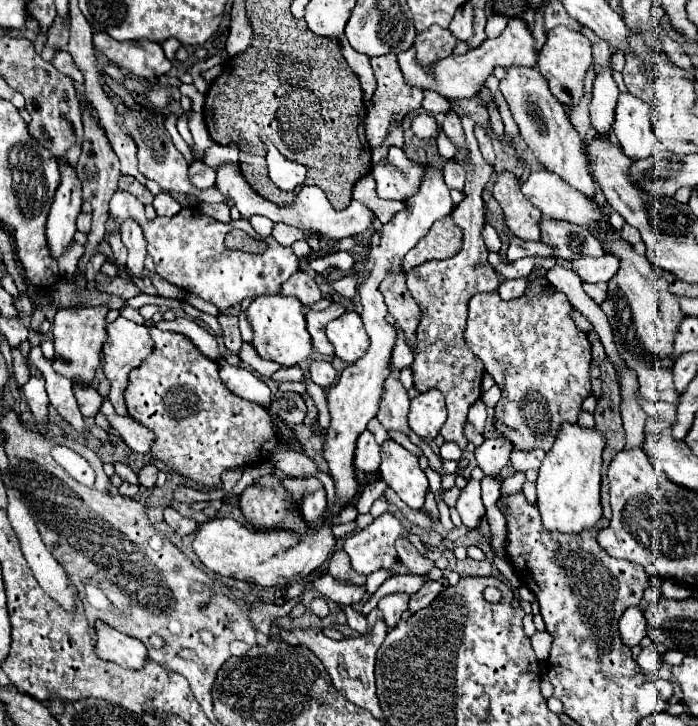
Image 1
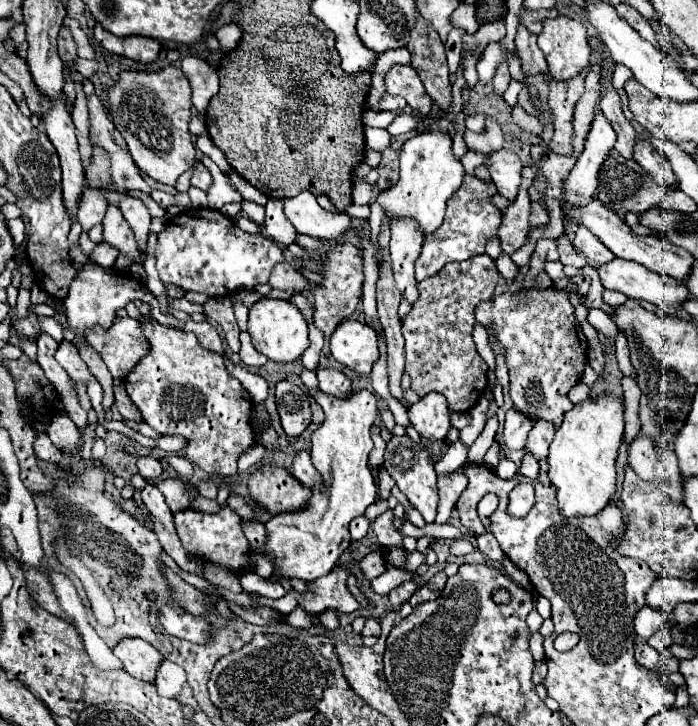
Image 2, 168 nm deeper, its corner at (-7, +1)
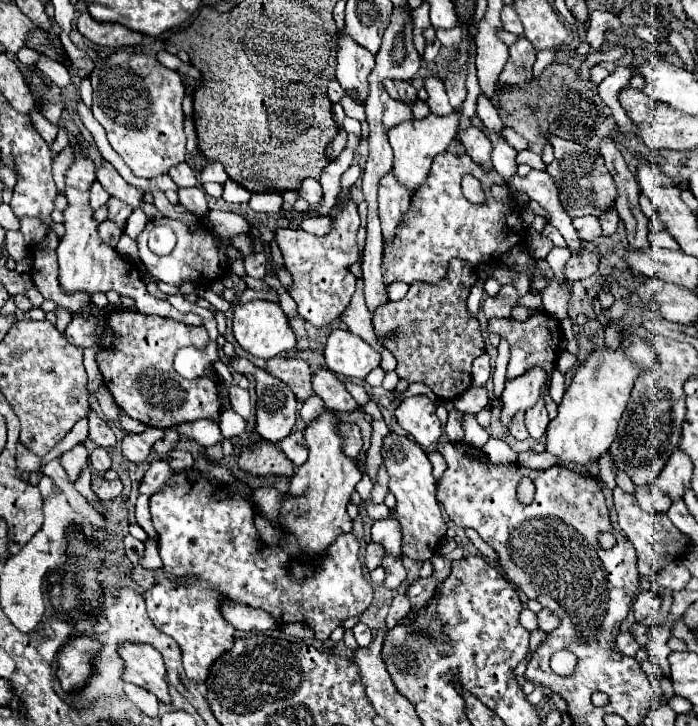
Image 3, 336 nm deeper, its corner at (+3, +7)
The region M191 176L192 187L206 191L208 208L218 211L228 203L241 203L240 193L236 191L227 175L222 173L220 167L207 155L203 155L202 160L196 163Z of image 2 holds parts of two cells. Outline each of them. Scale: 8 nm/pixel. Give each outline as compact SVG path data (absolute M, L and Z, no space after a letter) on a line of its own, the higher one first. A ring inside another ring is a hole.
M203 155L200 162L210 171L213 178L212 185L210 185L211 187L206 191L208 208L218 211L228 203L241 203L242 197L240 193L236 191L227 175L220 171L220 167L207 155Z
M196 163L194 169L192 169L192 177L190 177L190 183L192 187L207 191L210 185L212 185L212 175L210 171L203 165L203 163Z

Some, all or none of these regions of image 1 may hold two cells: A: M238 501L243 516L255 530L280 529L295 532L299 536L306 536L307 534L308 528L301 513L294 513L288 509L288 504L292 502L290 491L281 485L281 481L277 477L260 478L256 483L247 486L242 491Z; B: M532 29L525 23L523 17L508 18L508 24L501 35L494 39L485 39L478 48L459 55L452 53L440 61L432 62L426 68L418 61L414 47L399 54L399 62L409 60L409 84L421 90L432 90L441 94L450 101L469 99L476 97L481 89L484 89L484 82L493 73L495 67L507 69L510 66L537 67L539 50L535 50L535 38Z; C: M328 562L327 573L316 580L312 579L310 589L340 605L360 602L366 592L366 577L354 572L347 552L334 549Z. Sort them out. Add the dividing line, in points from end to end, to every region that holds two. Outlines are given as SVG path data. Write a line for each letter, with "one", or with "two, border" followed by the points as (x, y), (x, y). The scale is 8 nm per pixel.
A: one
B: one
C: two, border (327, 573), (336, 579), (363, 587)

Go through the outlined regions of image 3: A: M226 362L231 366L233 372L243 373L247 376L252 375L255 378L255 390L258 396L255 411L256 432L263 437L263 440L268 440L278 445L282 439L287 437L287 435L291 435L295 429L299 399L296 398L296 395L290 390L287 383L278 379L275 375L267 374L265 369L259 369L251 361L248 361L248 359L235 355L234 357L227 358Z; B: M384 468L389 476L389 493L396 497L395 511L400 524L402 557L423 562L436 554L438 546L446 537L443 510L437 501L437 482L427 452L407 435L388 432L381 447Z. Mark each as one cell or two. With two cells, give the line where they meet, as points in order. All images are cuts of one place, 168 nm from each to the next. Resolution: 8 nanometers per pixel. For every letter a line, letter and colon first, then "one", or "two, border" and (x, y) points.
A: one
B: one

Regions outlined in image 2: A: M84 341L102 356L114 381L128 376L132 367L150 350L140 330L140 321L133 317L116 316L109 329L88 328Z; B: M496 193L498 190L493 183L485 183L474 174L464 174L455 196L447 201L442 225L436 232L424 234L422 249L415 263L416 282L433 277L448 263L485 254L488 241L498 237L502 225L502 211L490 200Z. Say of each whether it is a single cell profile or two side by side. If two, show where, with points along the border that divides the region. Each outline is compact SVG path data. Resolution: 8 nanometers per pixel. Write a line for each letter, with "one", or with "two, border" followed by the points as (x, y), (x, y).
A: one
B: one

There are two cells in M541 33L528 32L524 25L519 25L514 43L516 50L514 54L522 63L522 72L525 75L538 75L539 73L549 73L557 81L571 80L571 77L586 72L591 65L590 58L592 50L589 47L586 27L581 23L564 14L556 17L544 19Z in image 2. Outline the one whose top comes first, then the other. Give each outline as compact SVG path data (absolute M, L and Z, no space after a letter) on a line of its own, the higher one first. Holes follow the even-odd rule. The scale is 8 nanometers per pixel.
M564 14L544 19L541 33L537 36L537 45L544 53L548 65L548 73L557 81L571 80L571 77L586 72L591 65L592 50L589 47L586 27L581 23Z
M519 25L514 43L516 50L514 54L522 63L522 72L525 75L538 75L539 73L548 73L547 61L544 53L537 45L537 35L528 32L524 25Z

